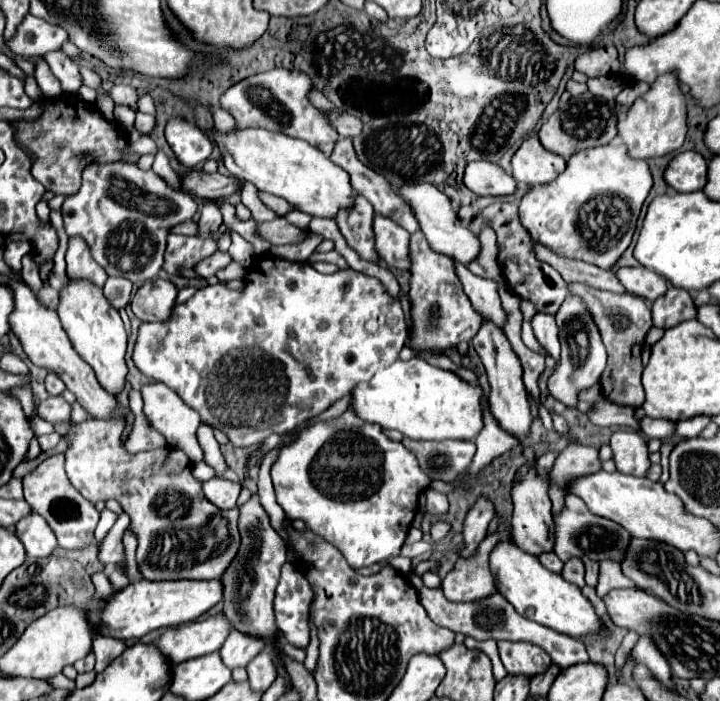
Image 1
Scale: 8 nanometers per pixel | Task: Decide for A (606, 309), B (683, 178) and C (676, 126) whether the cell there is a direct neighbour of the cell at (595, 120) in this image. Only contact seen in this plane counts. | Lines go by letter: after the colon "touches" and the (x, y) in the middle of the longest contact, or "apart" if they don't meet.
A: apart
B: apart
C: touches (617, 127)

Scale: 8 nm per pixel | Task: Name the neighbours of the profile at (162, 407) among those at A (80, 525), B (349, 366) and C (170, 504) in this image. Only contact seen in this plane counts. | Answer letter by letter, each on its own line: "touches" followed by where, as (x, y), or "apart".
A: apart
B: touches (179, 397)
C: touches (181, 451)

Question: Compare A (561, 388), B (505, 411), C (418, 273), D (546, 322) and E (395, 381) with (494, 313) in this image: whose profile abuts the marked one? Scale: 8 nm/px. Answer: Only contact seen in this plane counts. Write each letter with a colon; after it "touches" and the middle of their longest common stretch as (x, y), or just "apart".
A: apart
B: touches (494, 323)
C: touches (466, 294)
D: apart
E: apart

